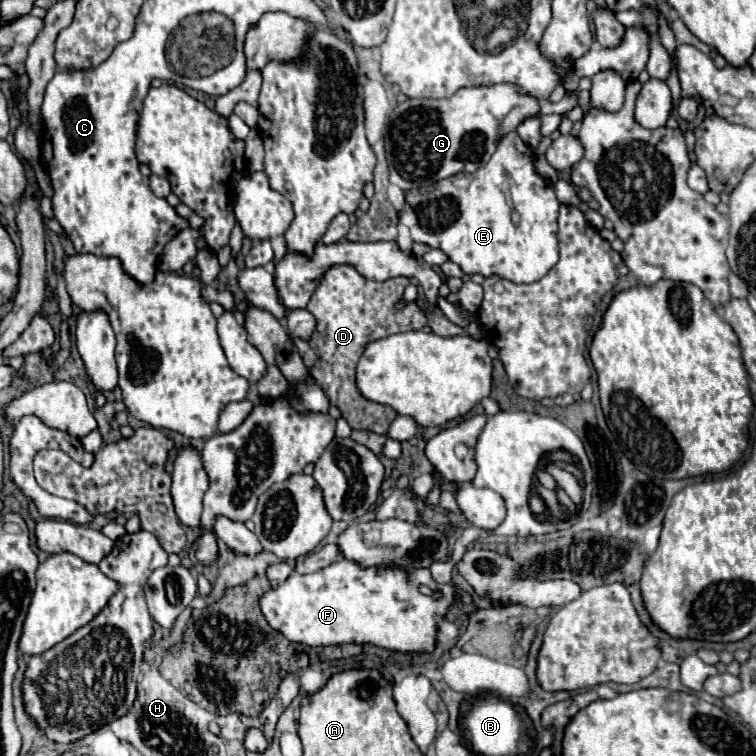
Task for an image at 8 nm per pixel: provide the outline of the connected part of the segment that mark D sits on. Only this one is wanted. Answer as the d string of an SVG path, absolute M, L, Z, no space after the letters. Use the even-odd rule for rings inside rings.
M332 266L320 286L316 288L314 296L308 302L308 310L316 316L318 324L310 338L310 346L314 346L318 360L312 368L312 376L330 396L330 404L336 406L342 416L348 420L352 428L370 430L376 434L386 434L392 420L398 416L396 410L390 406L368 402L360 390L356 390L356 362L360 354L368 346L368 342L386 338L390 334L408 332L408 330L426 330L428 320L426 314L418 308L416 302L406 302L402 310L398 310L398 302L404 300L402 292L408 286L408 278L398 276L384 282L366 280L358 274L352 266Z

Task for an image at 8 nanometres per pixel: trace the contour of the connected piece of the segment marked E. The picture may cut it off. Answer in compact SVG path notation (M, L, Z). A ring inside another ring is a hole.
M510 132L508 136L504 136L500 142L498 142L498 150L494 152L494 156L490 158L490 162L480 168L478 172L472 174L472 180L470 180L470 188L468 190L462 190L462 188L456 188L450 180L440 180L438 184L432 186L432 190L426 190L426 196L420 194L418 190L410 190L406 192L406 204L404 204L404 210L402 210L402 216L400 216L400 222L404 226L408 226L410 234L412 234L412 240L414 242L420 242L420 244L426 244L430 248L440 248L452 262L456 262L466 274L482 274L482 276L500 276L500 278L506 278L510 282L520 282L520 284L530 284L530 282L536 282L540 280L542 276L548 274L548 270L558 262L558 238L556 238L556 232L558 232L558 210L560 210L560 202L554 194L554 188L548 180L544 180L536 168L534 168L534 152L528 148L528 144L522 142L522 138L516 134L516 132ZM512 212L516 212L520 216L520 222L514 224L512 222Z

